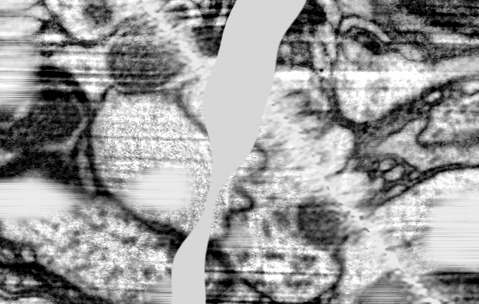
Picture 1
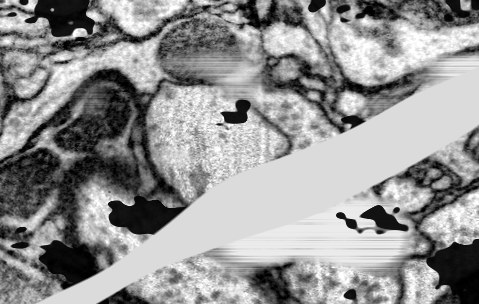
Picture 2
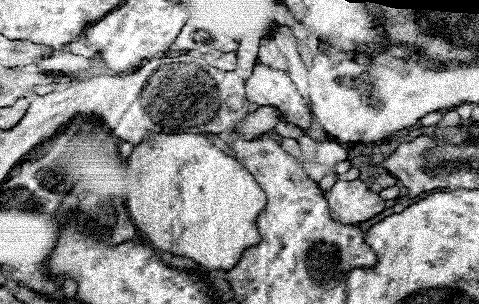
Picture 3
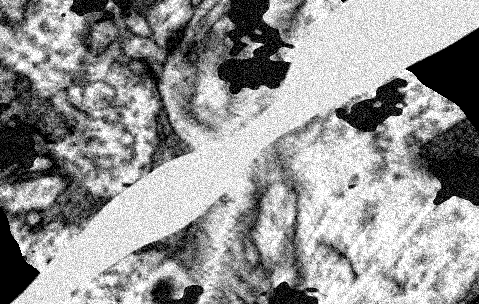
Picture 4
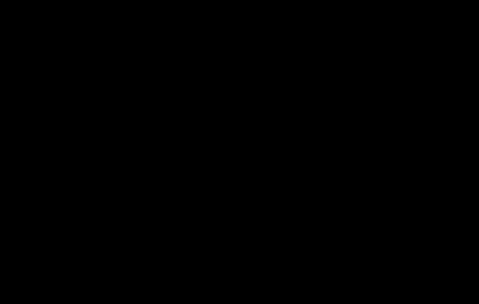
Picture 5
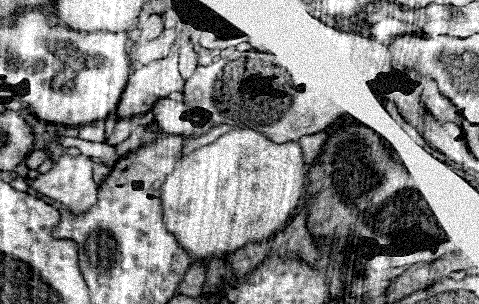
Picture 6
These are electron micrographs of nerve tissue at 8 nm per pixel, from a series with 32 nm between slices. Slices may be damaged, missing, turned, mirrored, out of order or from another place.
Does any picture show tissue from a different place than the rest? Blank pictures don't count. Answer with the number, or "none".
4

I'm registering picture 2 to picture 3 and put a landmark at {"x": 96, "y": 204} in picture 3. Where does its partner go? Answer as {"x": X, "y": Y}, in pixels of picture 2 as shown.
{"x": 117, "y": 158}

